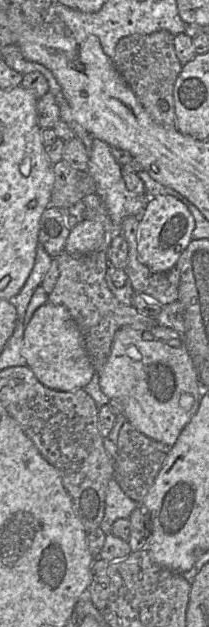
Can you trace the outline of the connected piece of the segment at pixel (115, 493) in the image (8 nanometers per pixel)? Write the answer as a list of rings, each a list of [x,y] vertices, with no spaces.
[[[111,479],[108,484],[105,499],[105,512],[100,528],[104,534],[112,534],[112,525],[117,519],[129,519],[131,513],[139,503],[131,500],[120,488],[115,479]]]

